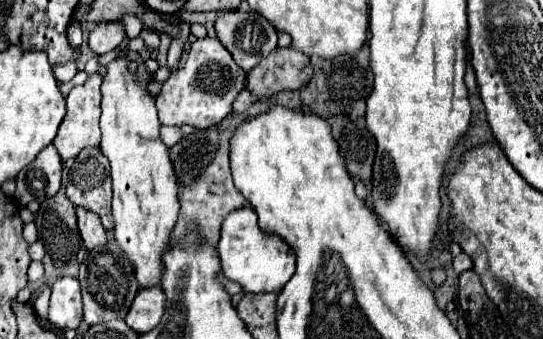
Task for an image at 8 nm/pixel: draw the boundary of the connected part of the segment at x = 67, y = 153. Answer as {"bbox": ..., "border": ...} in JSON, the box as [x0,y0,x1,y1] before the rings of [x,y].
{"bbox":[53,74,103,160],"border":[[[99,74],[89,76],[83,86],[71,88],[67,94],[67,114],[59,126],[59,132],[53,140],[53,146],[57,148],[61,160],[73,160],[83,148],[99,148],[101,136],[99,136],[99,114],[101,114],[101,88],[103,78]]]}

